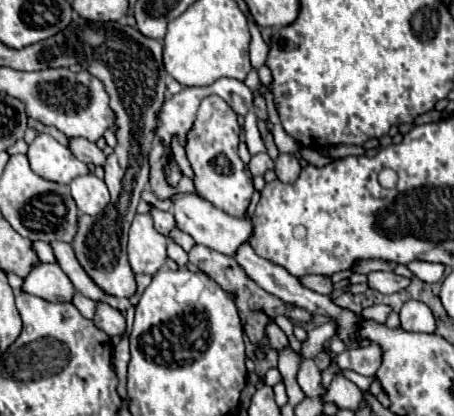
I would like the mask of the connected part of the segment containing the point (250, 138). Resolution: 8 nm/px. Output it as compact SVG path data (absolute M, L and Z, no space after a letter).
M252 111L246 113L246 117L244 117L244 135L246 135L248 151L250 151L252 155L266 151L264 141L262 141L262 137L260 137L260 133L258 133L258 127L256 127L256 115L254 115Z

